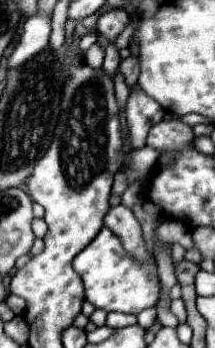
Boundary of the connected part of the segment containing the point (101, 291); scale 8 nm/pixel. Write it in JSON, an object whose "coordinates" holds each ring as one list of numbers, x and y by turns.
{"coordinates":[[102,227,94,241,74,257,74,271,82,277,86,289,86,301,90,301,96,309,104,311,120,311,134,313,154,307,158,301,158,269,154,261,140,263,130,253,126,253,120,239,108,229]]}

